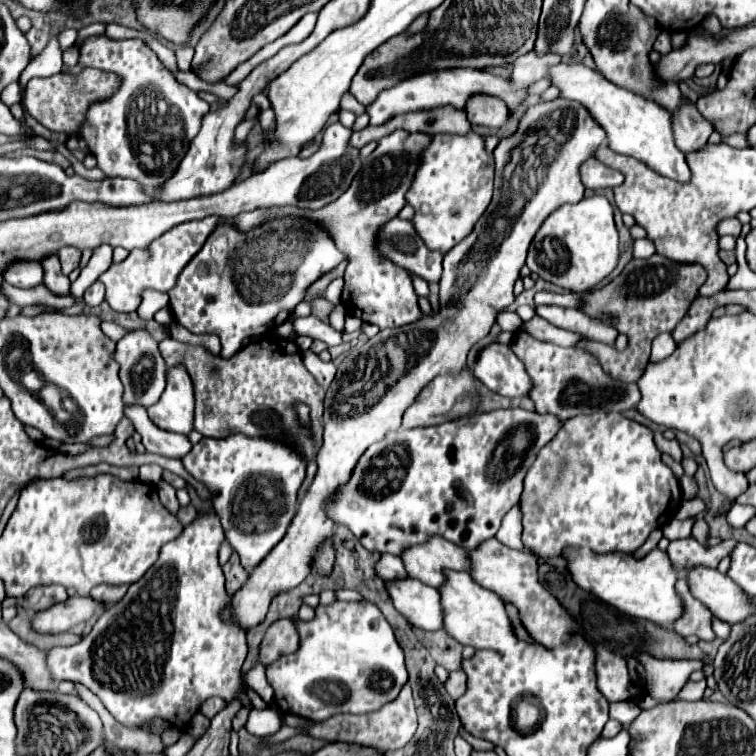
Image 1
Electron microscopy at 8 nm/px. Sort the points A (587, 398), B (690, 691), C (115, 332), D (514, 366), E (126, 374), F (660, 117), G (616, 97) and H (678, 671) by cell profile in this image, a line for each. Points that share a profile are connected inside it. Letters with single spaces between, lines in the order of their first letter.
A
B
C
D
E
F G
H

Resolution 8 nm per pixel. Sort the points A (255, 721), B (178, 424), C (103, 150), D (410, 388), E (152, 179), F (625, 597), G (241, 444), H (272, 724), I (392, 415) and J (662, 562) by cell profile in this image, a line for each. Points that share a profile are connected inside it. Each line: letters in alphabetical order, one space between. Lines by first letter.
A H
B
C E
D I
F J
G

